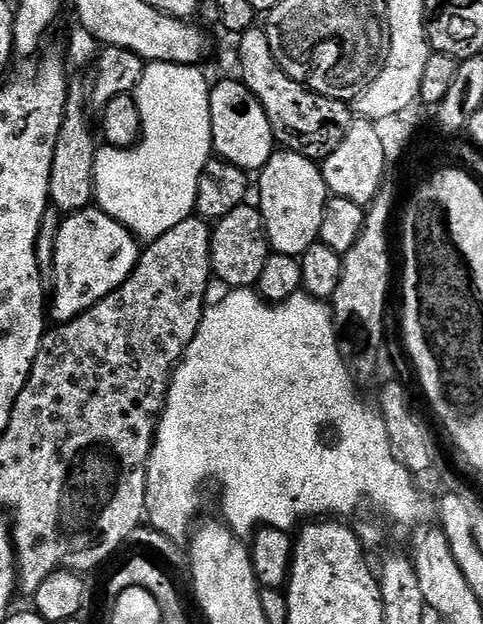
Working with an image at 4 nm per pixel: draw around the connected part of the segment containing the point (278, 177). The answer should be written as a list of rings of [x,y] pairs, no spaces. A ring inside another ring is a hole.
[[[273,152],[266,167],[259,170],[260,201],[258,208],[264,220],[264,232],[272,253],[299,258],[311,245],[317,244],[322,227],[322,211],[330,196],[321,166],[301,153]]]

